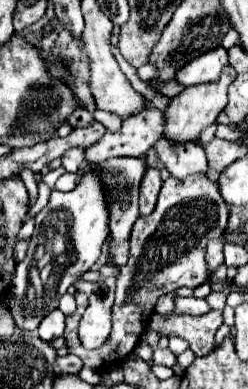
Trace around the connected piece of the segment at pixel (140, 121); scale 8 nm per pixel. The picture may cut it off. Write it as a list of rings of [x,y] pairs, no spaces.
[[[144,109],[138,115],[124,119],[120,131],[116,131],[116,133],[106,131],[98,143],[88,147],[86,149],[86,163],[102,163],[106,159],[122,157],[122,155],[142,157],[162,135],[164,135],[164,113],[160,109]]]

